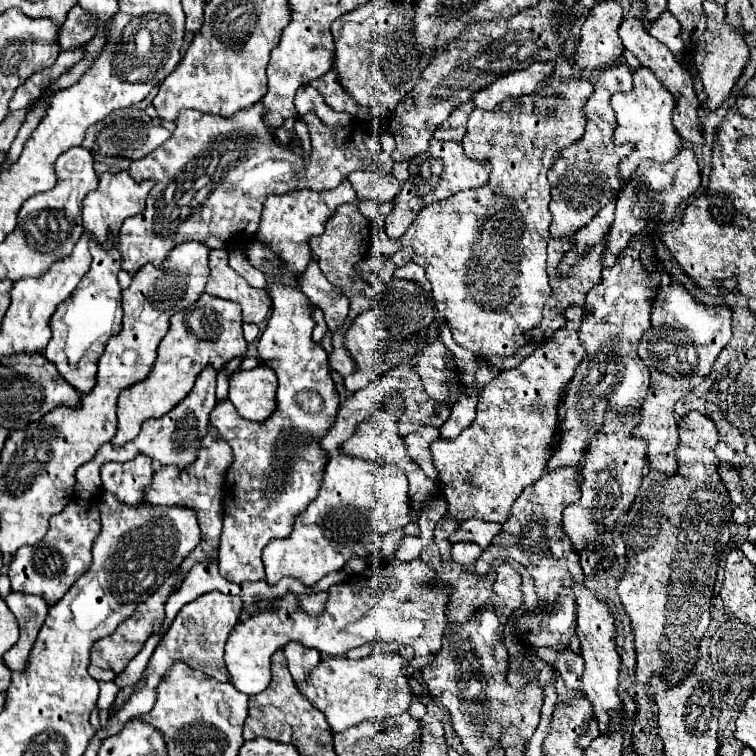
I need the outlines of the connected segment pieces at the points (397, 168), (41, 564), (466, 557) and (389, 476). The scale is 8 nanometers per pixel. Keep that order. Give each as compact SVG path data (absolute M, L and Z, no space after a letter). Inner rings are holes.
M399 161L399 163L395 163L393 169L391 169L391 175L393 175L397 181L405 183L405 181L409 179L409 161Z
M73 499L61 513L51 517L47 535L37 545L25 545L15 553L9 565L9 579L13 591L37 595L49 605L57 603L67 589L89 569L91 545L99 533L99 509L95 501Z
M455 543L453 551L451 551L453 561L457 561L459 565L467 565L465 569L471 569L481 553L483 553L481 547L475 543Z
M331 455L325 467L325 479L321 483L319 495L309 503L309 507L297 517L293 533L287 539L275 539L263 549L263 563L267 571L267 583L275 585L283 577L295 577L303 585L311 587L331 571L341 571L349 559L367 557L375 553L371 543L379 543L389 531L407 525L409 519L409 495L407 495L407 477L397 465L377 465L345 455Z

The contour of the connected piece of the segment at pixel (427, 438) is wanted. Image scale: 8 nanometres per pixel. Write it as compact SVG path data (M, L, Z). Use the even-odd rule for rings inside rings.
M421 427L415 431L415 435L403 437L403 443L409 457L413 457L413 461L427 473L427 477L431 477L433 481L439 481L439 473L431 461L431 449L429 449L429 445L435 439L439 439L437 427Z

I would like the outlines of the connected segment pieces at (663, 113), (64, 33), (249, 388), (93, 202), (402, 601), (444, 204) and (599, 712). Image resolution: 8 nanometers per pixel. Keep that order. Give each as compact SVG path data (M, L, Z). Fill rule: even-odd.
M641 67L633 71L633 89L629 93L615 93L611 97L611 107L617 115L617 129L615 129L615 145L633 143L633 153L619 163L619 177L621 183L629 181L629 177L635 173L637 165L645 159L665 163L671 161L681 151L681 139L673 127L671 113L673 113L673 95L655 79L655 75Z
M75 5L67 13L67 21L59 31L59 45L65 51L79 49L81 45L85 45L96 34L95 19L91 15L87 15L85 11L81 11L79 5Z
M269 367L235 371L229 379L229 401L243 419L265 421L273 413L277 375Z
M127 171L99 175L99 187L83 199L83 229L93 233L93 245L89 245L93 263L87 275L79 281L77 289L57 307L53 313L51 341L45 347L45 357L55 363L57 371L81 393L87 393L95 385L97 359L103 353L105 341L121 331L121 289L117 285L117 273L121 271L121 251L117 249L117 237L121 223L145 209L145 199L153 181L135 183Z
M415 559L415 561L411 561L411 563L401 563L401 561L383 563L383 565L379 565L379 567L375 569L375 575L373 575L371 579L367 579L367 581L363 581L361 577L355 577L355 579L351 579L351 583L349 583L349 579L347 579L347 583L333 585L333 587L329 589L329 601L327 601L327 607L325 607L323 615L319 615L319 617L311 617L311 615L307 615L307 613L299 611L299 609L297 609L297 599L295 599L295 595L293 595L293 593L287 593L285 597L277 599L277 603L275 603L277 611L275 611L275 613L273 613L273 611L261 611L259 615L249 617L247 621L241 621L241 623L239 623L239 625L231 631L229 641L227 641L227 645L225 645L225 661L227 661L227 669L229 669L229 679L231 679L231 683L233 683L239 691L243 691L243 693L247 693L247 695L257 695L257 693L261 693L261 691L269 685L269 681L271 681L269 657L271 657L277 649L283 649L289 641L303 643L305 647L313 647L313 649L317 649L319 653L329 655L329 657L345 657L349 649L353 649L353 647L361 647L361 645L367 645L367 643L373 643L373 641L379 641L379 639L381 639L381 641L385 641L385 643L393 643L393 641L397 641L397 643L409 645L409 647L413 647L415 655L421 655L421 651L423 651L423 653L425 653L425 651L433 651L433 649L437 649L437 651L439 651L441 647L439 647L439 637L437 637L437 633L441 633L441 637L443 637L443 631L445 631L445 625L447 625L447 621L445 621L445 605L447 605L447 601L449 601L449 593L447 593L445 589L437 589L437 587L429 585L429 581L431 581L431 579L433 579L433 569L429 569L429 565L427 565L427 563L423 563L421 559Z
M587 79L561 81L553 87L553 93L559 97L557 107L541 115L535 113L531 95L507 99L492 111L473 109L461 145L469 159L491 165L489 181L479 189L465 189L427 205L397 241L397 247L411 247L415 251L413 259L425 269L433 287L435 309L449 321L455 343L471 351L477 359L511 357L523 347L525 333L541 323L541 311L551 293L547 275L551 185L547 183L547 171L559 159L561 149L583 135L585 117L581 115L581 107L593 93L593 83Z
M585 585L573 587L577 597L577 609L579 609L579 621L577 621L577 635L581 639L581 657L585 659L585 671L583 671L583 693L593 705L593 713L599 719L601 733L609 733L611 729L611 711L621 711L621 701L617 695L617 679L619 679L619 653L615 649L615 625L613 615L605 603L601 603Z

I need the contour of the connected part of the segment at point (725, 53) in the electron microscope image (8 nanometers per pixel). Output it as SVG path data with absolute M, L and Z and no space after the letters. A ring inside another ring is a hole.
M705 1L703 3L705 13L707 13L707 29L701 35L701 41L695 49L695 67L699 71L699 77L703 81L703 97L699 101L699 111L697 117L701 121L701 125L705 125L705 119L721 105L721 101L725 101L731 93L733 83L737 81L737 77L741 75L745 63L749 61L749 51L747 45L743 41L743 33L733 29L731 25L725 23L725 7L717 5L715 1Z

